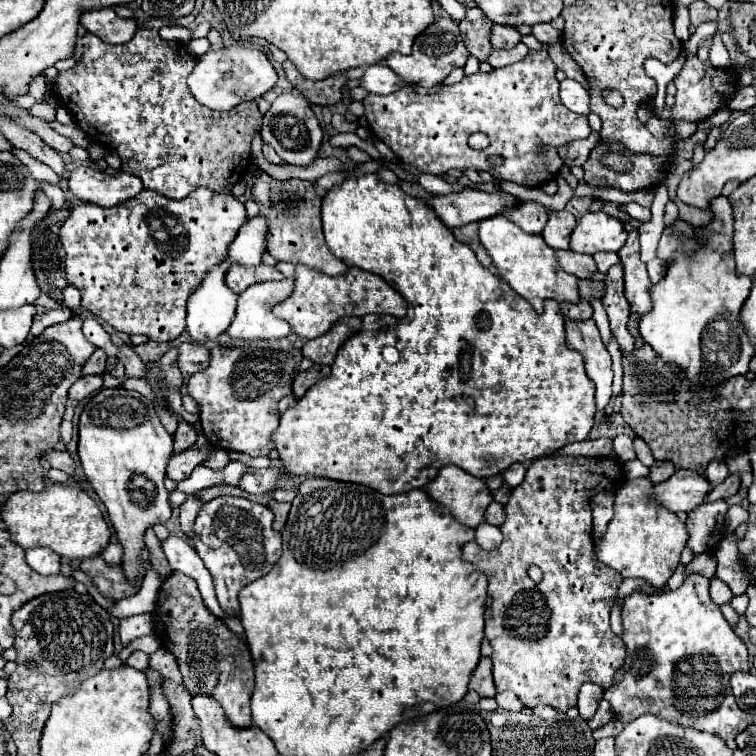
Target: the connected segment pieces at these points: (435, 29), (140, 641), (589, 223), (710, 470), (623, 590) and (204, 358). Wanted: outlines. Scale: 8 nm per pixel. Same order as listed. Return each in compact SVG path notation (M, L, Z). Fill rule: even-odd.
M440 18L434 24L430 24L416 40L412 46L412 54L402 56L398 52L388 54L388 58L384 60L392 72L396 72L404 82L408 84L418 84L424 88L436 86L440 82L444 82L444 78L450 74L452 68L456 66L464 66L466 64L466 48L460 40L460 32L458 32L458 24L452 18Z
M146 635L135 639L126 647L126 649L123 649L119 653L119 658L125 664L128 656L130 656L130 654L132 654L132 652L134 652L135 650L140 650L150 655L160 647L160 642L158 642L158 638L156 638L156 636L154 637L153 635Z
M588 212L578 220L570 236L570 250L582 254L596 254L600 250L618 252L624 242L626 230L618 218L606 212Z
M714 460L708 468L706 468L706 472L704 472L704 478L712 484L712 486L716 486L716 484L720 484L720 482L724 482L724 478L728 476L730 472L728 472L728 468L726 468L726 464L722 462L722 460Z
M624 580L624 582L620 584L620 588L618 588L618 596L624 598L624 596L636 592L638 588L644 588L644 584L646 584L644 580Z
M194 342L178 344L178 362L176 362L176 366L180 368L182 374L192 376L198 370L204 370L208 366L208 358L210 358L210 350L206 350L200 344L194 344Z

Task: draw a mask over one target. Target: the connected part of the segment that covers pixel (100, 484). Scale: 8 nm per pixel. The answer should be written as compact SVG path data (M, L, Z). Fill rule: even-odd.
M102 388L94 394L82 410L78 430L78 456L86 480L106 506L118 540L124 546L124 572L128 578L136 578L136 558L144 548L144 532L158 522L166 522L172 512L164 478L174 438L162 426L152 402L124 388Z

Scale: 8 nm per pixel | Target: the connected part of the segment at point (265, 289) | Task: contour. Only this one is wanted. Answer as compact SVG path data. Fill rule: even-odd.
M284 278L280 282L260 282L260 284L248 286L244 292L238 294L236 316L234 316L232 324L228 326L226 334L232 340L278 340L278 338L286 338L290 334L290 326L288 326L288 322L272 316L272 306L282 302L290 292L292 292L292 278Z

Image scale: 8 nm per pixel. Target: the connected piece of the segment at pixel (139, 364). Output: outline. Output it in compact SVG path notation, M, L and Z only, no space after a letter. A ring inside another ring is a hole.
M117 334L110 335L112 342L118 347L118 360L125 367L125 375L128 378L142 378L146 373L146 366L139 356L132 351Z

